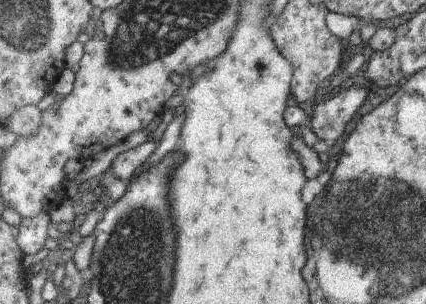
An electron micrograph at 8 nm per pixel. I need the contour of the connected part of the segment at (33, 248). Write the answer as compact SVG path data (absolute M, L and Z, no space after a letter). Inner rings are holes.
M48 212L38 213L34 217L24 217L20 221L20 247L25 255L36 255L46 245L50 233Z

